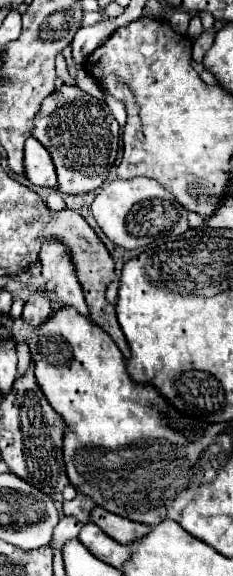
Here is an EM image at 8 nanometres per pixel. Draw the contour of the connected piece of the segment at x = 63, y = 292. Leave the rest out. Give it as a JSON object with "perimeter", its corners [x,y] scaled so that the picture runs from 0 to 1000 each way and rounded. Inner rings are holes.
{"perimeter":[[[249,418],[189,422],[172,436],[172,460],[180,460],[180,481],[189,488],[240,491],[232,516],[258,533],[318,533],[343,547],[378,550],[378,533],[352,512],[352,498],[326,484],[300,439],[292,432]]]}

